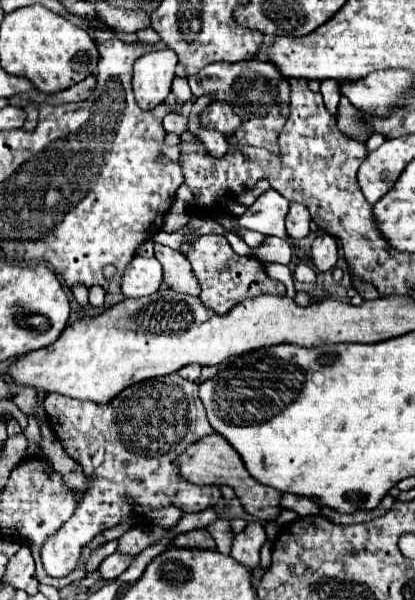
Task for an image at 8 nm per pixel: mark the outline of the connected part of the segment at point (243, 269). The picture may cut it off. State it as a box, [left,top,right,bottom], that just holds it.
[186,235,286,315]

